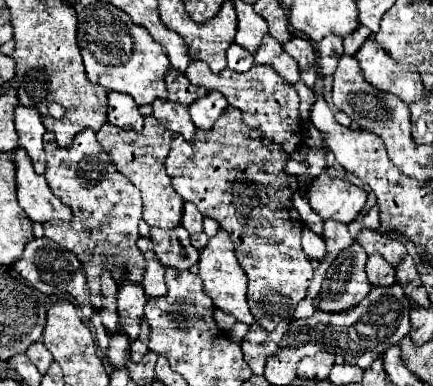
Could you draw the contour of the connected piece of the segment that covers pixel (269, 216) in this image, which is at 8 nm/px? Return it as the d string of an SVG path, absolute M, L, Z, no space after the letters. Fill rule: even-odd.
M231 105L209 131L197 129L191 141L175 135L165 159L175 191L229 233L235 255L249 277L247 299L251 313L267 331L293 315L313 281L311 259L301 249L303 221L291 201L299 189L299 179L285 171L287 161L287 151L277 143L265 145L261 131L247 129L241 111Z

